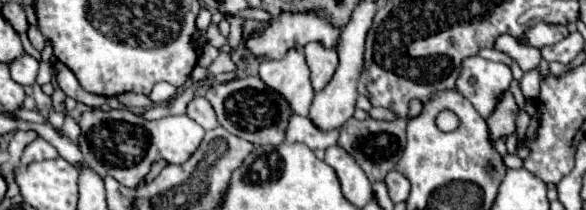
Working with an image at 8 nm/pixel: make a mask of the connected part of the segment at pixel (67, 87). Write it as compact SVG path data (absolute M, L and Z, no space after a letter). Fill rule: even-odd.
M56 62L56 82L58 82L58 86L66 92L66 96L74 98L76 102L82 102L82 104L86 104L86 106L90 106L90 108L96 108L96 106L106 104L106 98L104 98L104 96L96 96L96 94L86 92L86 90L78 84L76 76L72 74L72 70L70 70L68 66L64 66L62 62Z

